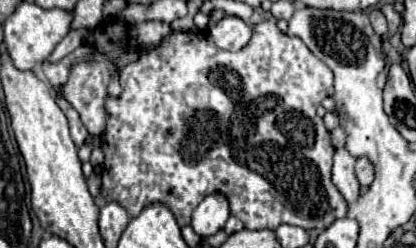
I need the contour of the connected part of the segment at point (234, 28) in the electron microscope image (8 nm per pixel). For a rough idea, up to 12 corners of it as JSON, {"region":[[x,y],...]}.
{"region":[[223,17],[211,29],[215,45],[241,51],[253,35],[239,17]]}

